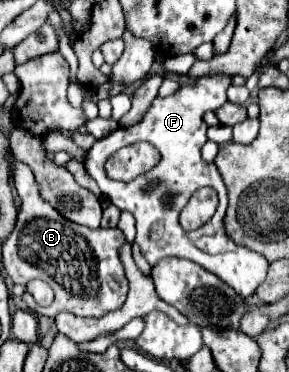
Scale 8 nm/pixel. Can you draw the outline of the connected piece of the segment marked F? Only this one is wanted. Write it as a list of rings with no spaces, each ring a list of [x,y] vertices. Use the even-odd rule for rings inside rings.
[[[214,75],[214,77],[200,77],[196,83],[186,83],[180,87],[170,97],[156,97],[150,105],[150,109],[144,113],[144,117],[132,125],[132,127],[118,127],[110,135],[98,139],[92,149],[88,151],[84,159],[84,167],[88,175],[98,183],[100,191],[104,197],[110,199],[112,205],[118,209],[130,211],[136,217],[136,239],[134,243],[140,247],[142,255],[154,267],[160,259],[164,257],[182,257],[190,259],[210,273],[218,275],[222,281],[226,281],[238,295],[248,297],[252,295],[260,283],[264,283],[266,273],[268,273],[268,261],[264,255],[248,249],[234,245],[234,241],[228,239],[224,231],[224,213],[228,207],[228,191],[226,185],[216,169],[214,163],[206,163],[201,156],[201,149],[208,141],[206,129],[208,125],[204,123],[202,115],[210,109],[218,109],[220,105],[226,103],[226,89],[230,87],[230,77],[228,75]],[[136,141],[150,141],[158,151],[160,151],[160,163],[150,169],[148,173],[138,175],[130,183],[120,183],[112,181],[104,173],[104,163],[106,159],[116,153],[118,149],[132,145]],[[150,181],[156,181],[154,191],[146,191],[146,185]],[[200,187],[212,187],[218,193],[218,211],[216,215],[196,231],[184,231],[178,223],[178,215],[182,207],[188,203],[192,193]]]

